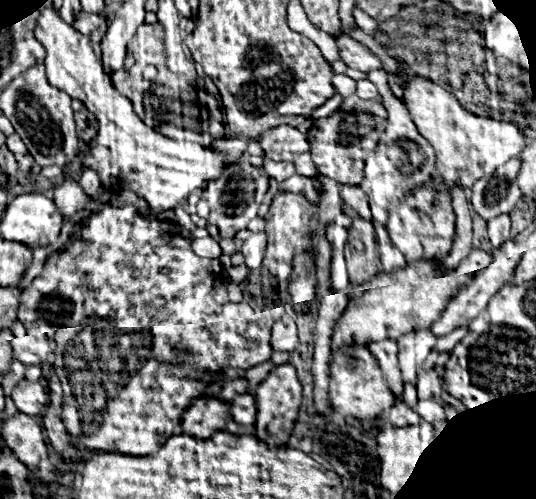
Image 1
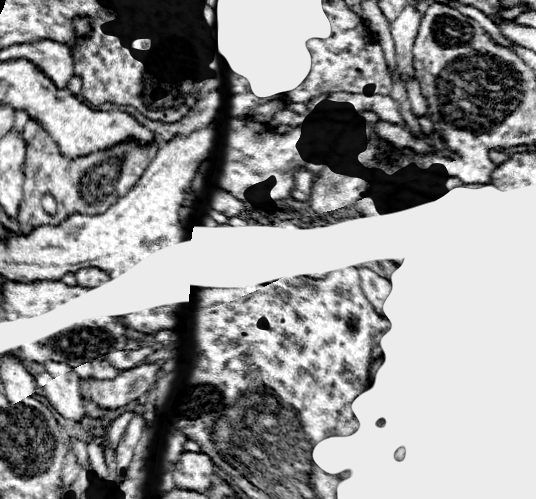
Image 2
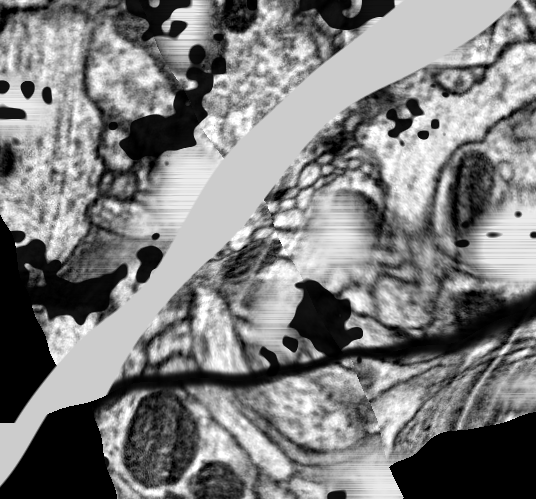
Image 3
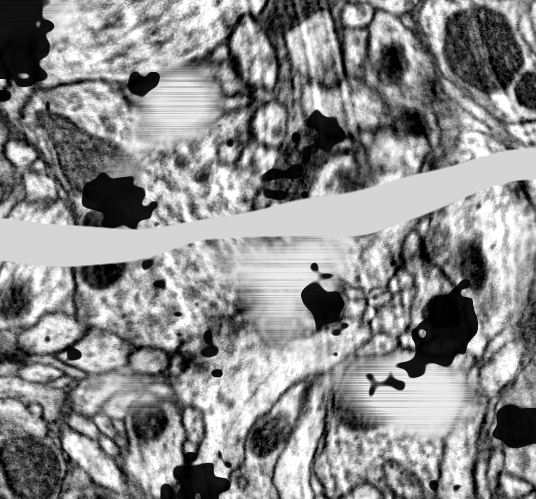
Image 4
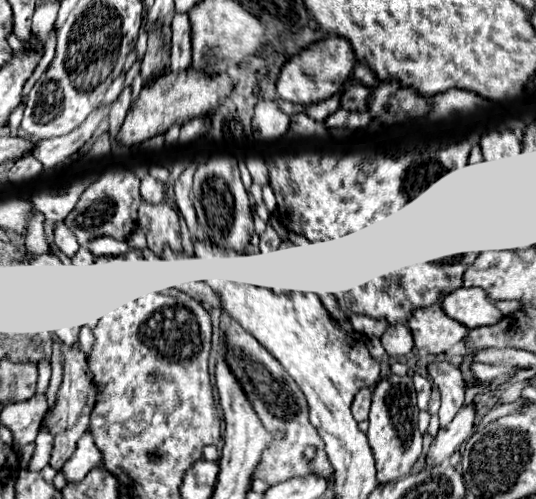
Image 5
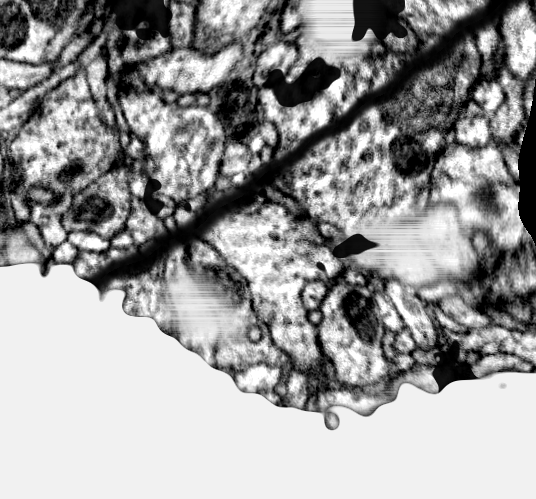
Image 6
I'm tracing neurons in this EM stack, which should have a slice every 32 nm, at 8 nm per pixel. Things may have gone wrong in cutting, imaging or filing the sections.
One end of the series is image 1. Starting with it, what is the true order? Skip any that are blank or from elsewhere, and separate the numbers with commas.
1, 3, 5, 2, 6, 4

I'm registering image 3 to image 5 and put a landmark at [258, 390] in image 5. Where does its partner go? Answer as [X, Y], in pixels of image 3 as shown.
[478, 202]

